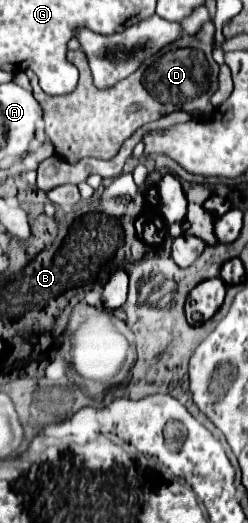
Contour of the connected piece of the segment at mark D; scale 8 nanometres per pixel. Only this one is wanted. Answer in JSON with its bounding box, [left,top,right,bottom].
[28,26,220,164]

